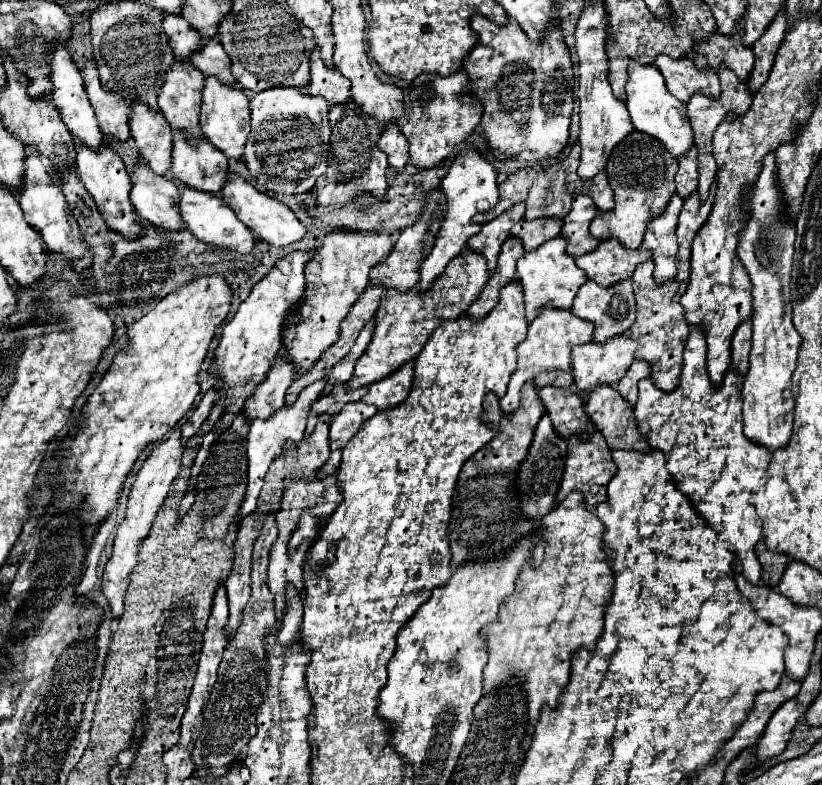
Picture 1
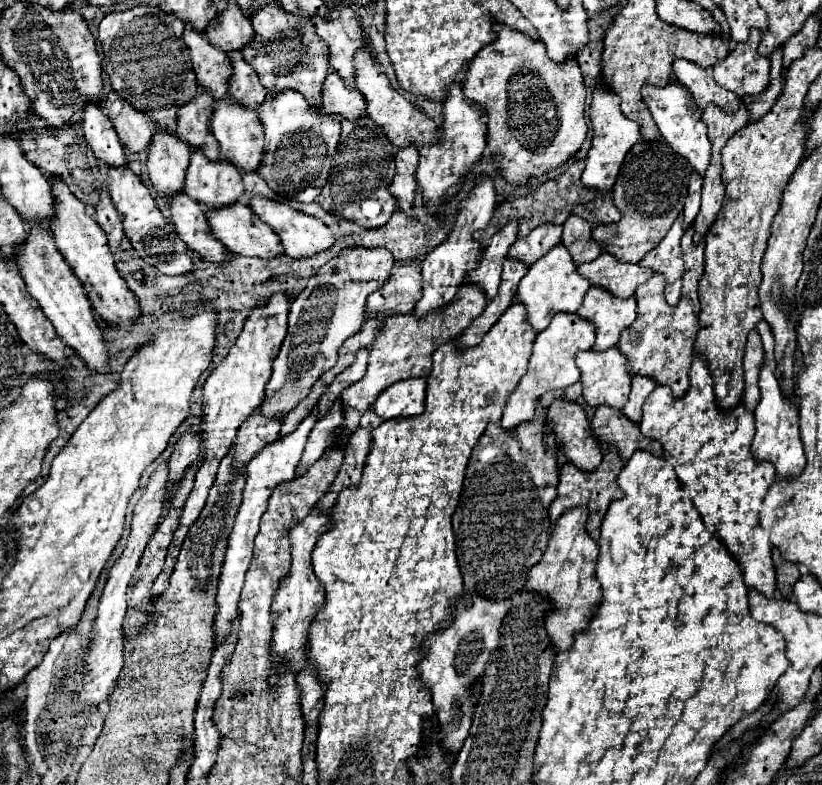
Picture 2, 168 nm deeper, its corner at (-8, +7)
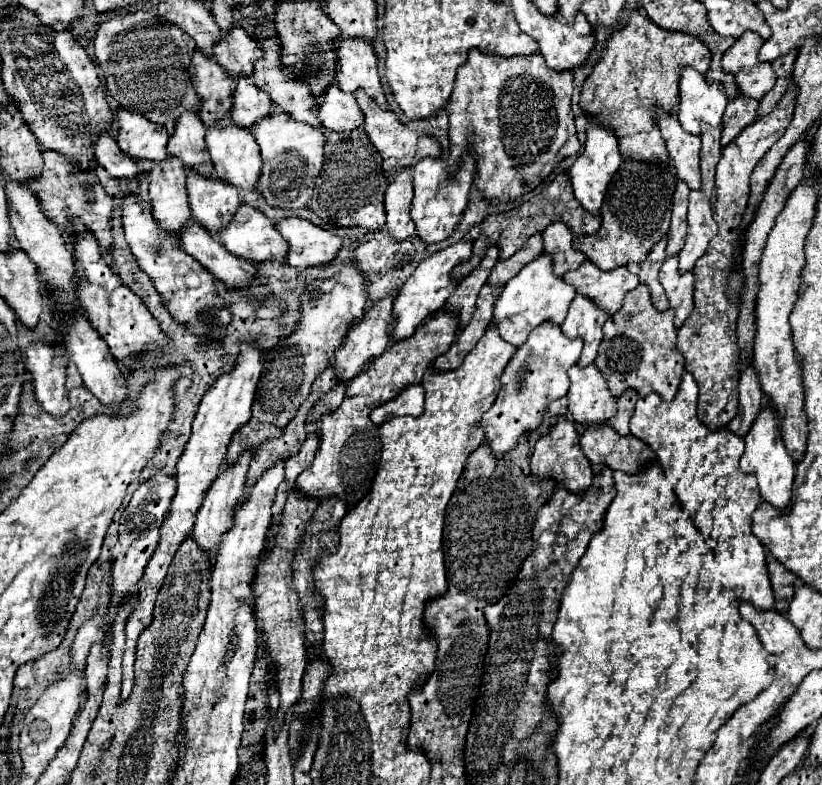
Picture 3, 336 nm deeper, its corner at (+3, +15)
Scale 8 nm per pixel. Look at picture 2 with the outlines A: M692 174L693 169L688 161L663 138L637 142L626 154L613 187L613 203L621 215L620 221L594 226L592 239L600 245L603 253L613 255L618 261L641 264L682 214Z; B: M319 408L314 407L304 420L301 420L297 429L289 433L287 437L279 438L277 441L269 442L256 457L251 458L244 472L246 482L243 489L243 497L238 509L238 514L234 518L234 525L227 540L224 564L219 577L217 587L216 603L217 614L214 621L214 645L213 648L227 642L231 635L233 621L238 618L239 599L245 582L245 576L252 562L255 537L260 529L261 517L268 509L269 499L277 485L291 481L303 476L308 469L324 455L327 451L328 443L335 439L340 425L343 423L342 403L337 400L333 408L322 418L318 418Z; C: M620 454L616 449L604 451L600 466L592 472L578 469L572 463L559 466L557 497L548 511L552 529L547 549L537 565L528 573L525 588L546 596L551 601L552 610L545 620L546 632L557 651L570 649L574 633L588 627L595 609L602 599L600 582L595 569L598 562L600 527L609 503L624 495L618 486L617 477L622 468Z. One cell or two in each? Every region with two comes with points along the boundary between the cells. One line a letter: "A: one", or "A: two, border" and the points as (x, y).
A: one
B: two, border (318, 418), (308, 433), (300, 460), (295, 466), (295, 477)
C: two, border (553, 527), (555, 522), (569, 508), (584, 506), (588, 511), (585, 528), (597, 542)

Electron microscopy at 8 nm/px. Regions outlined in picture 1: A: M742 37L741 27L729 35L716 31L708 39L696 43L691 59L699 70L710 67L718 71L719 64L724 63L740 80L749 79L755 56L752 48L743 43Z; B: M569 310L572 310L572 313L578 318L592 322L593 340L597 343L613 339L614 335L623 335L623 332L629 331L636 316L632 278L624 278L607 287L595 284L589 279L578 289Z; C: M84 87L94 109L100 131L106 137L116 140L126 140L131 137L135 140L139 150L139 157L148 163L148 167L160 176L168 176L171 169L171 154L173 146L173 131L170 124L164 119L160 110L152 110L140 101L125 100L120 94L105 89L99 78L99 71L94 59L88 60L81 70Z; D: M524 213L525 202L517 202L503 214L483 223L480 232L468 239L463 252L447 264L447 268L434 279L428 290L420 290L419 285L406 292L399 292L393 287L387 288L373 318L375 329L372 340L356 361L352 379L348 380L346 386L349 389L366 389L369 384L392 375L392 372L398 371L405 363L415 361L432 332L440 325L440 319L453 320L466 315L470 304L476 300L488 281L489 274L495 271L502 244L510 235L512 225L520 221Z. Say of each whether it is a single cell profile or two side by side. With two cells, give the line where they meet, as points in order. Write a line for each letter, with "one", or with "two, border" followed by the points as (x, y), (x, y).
A: one
B: one
C: two, border (130, 102), (128, 126), (131, 136)
D: two, border (465, 249), (468, 248), (481, 254), (484, 257), (489, 273)

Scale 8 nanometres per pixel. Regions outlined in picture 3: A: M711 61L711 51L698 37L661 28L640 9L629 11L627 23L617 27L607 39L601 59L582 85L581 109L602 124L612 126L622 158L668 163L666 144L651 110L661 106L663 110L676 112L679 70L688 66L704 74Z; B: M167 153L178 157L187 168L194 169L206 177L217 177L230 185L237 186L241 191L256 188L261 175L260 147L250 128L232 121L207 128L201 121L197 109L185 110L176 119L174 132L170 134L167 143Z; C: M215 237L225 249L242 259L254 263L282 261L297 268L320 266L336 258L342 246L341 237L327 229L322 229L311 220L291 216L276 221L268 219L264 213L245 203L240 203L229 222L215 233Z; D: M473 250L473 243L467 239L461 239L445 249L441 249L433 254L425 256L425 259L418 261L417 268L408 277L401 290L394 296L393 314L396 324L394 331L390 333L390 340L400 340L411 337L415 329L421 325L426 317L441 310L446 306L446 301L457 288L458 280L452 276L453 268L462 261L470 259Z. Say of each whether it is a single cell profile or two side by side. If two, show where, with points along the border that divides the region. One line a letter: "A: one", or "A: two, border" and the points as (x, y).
A: one
B: two, border (208, 128), (204, 134), (204, 141), (213, 165), (212, 175)
C: two, border (275, 221), (273, 223), (274, 227), (287, 245), (284, 261)
D: one

